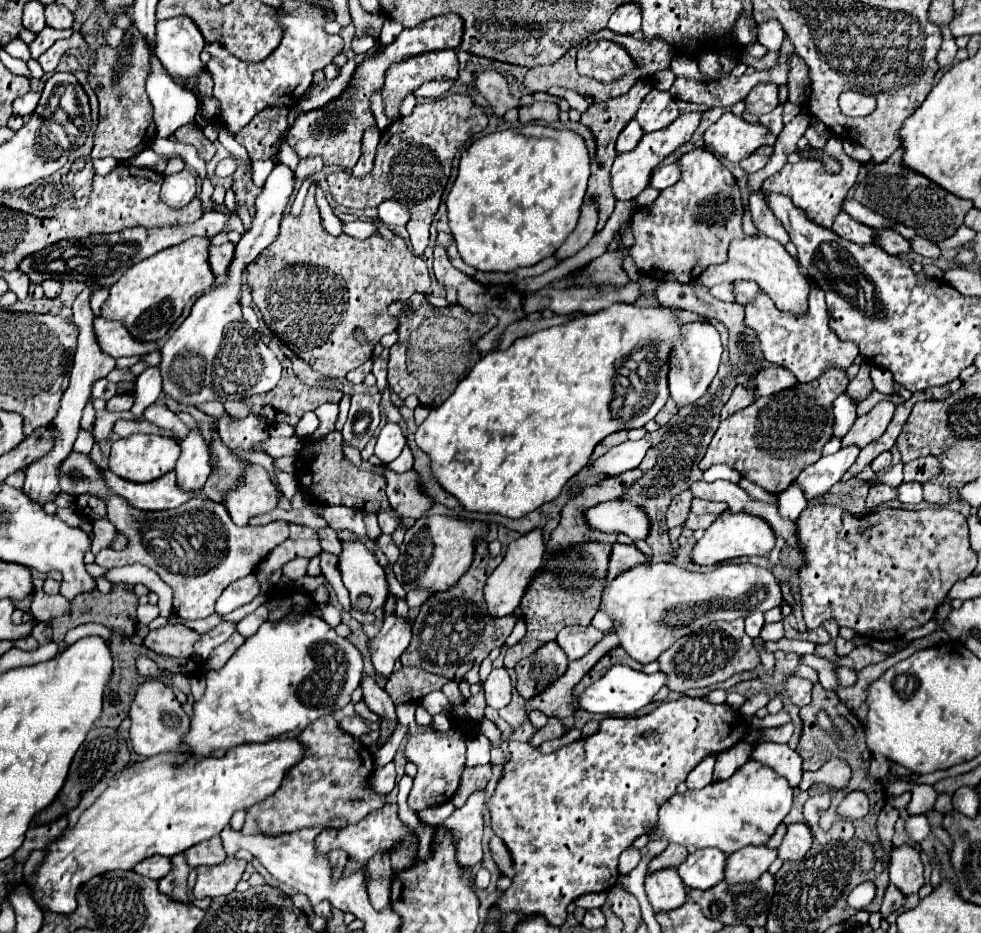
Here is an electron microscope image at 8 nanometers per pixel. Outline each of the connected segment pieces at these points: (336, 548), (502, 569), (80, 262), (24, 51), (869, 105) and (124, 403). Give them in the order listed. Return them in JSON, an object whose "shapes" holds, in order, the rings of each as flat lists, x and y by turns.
{"shapes":[[[330,527,320,529,318,531,318,539,320,539,320,545,322,545,324,551,328,551,332,555,338,555,340,553,340,545,342,543,340,543,340,539,338,539,338,535,336,535,334,529,330,529]],[[532,529,530,533,522,535,520,539,512,541,506,549,506,555,504,555,504,561,496,567,496,571,488,577,488,583,484,587,484,597,486,597,486,605,488,605,488,611,498,617,498,615,508,615,512,613,522,595,524,595,524,589,528,587,528,581,530,577,540,569,542,565,542,555,546,551,546,543,544,543,544,537,542,537,542,529]],[[218,211,204,213,194,223,182,223,182,225,164,225,156,229,144,229,144,227,132,227,122,229,108,235,90,235,84,239,64,239,58,243,52,243,28,257,24,257,18,263,18,269,30,277,32,283,42,283,46,279,56,281,90,281,102,287,110,287,118,281,118,273,126,273,132,265,152,257,154,253,180,245,190,237,214,237,222,231,224,221,228,215,222,215]],[[16,37,16,39,12,39,8,45,4,45,4,51,6,51,8,55,16,57,16,59,22,59,22,61,28,61,28,59,30,59,30,57,28,57,28,45,26,45,20,37]],[[844,91,840,95,840,109,850,117,864,117,876,109,876,97,868,97,856,91]],[[116,395,116,397,112,397,112,399,106,403,106,409,108,409,110,413,114,413,114,411,130,411,132,403,134,403,134,397,132,397,132,395]]]}

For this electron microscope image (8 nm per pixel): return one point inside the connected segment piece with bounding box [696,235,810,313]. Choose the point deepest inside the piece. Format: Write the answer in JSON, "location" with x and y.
{"location":[760,259]}

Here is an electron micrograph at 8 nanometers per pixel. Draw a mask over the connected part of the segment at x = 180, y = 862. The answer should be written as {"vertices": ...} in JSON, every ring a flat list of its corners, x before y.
{"vertices":[[184,853,176,855,172,859,172,871,158,881,158,891,170,897,172,901,190,903,188,901,188,873,190,873,190,867,186,863]]}

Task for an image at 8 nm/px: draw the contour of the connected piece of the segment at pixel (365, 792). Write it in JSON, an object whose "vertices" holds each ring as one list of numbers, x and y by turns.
{"vertices":[[332,715,320,717,298,737,304,745,304,757,286,773,280,789,264,801,252,805,242,827,244,835,282,835,312,825,324,825,332,819,346,819,356,825,368,813,384,807,384,797,368,785,372,775,372,753,352,735,344,733]]}

